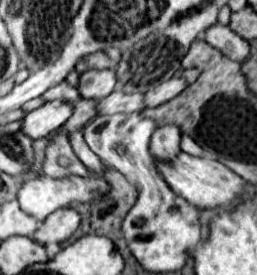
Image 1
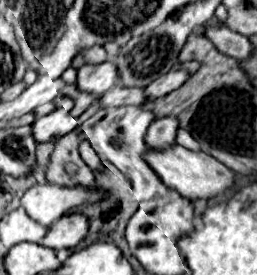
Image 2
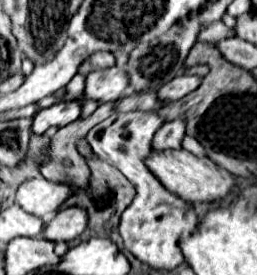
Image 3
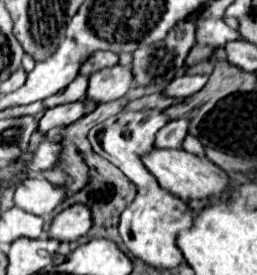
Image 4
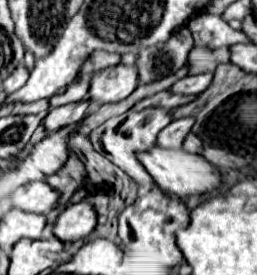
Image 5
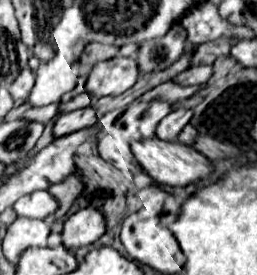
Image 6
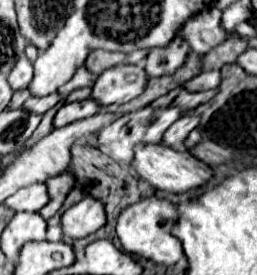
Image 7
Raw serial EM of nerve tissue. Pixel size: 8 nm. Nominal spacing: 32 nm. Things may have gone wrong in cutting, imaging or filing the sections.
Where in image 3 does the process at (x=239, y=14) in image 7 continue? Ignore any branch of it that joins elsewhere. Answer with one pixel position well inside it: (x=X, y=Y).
(x=243, y=4)

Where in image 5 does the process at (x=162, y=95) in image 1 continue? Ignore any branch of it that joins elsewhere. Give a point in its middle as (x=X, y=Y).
(x=194, y=85)

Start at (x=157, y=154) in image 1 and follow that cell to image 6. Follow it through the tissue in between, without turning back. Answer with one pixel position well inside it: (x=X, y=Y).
(x=169, y=130)

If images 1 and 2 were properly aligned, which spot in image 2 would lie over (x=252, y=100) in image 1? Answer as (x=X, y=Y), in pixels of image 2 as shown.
(x=247, y=94)

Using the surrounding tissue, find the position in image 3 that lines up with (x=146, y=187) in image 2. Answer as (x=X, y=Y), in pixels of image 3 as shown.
(x=151, y=193)

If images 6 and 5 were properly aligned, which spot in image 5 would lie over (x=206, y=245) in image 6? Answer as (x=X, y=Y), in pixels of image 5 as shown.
(x=210, y=252)

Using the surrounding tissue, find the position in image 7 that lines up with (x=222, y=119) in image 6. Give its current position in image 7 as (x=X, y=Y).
(x=226, y=126)

